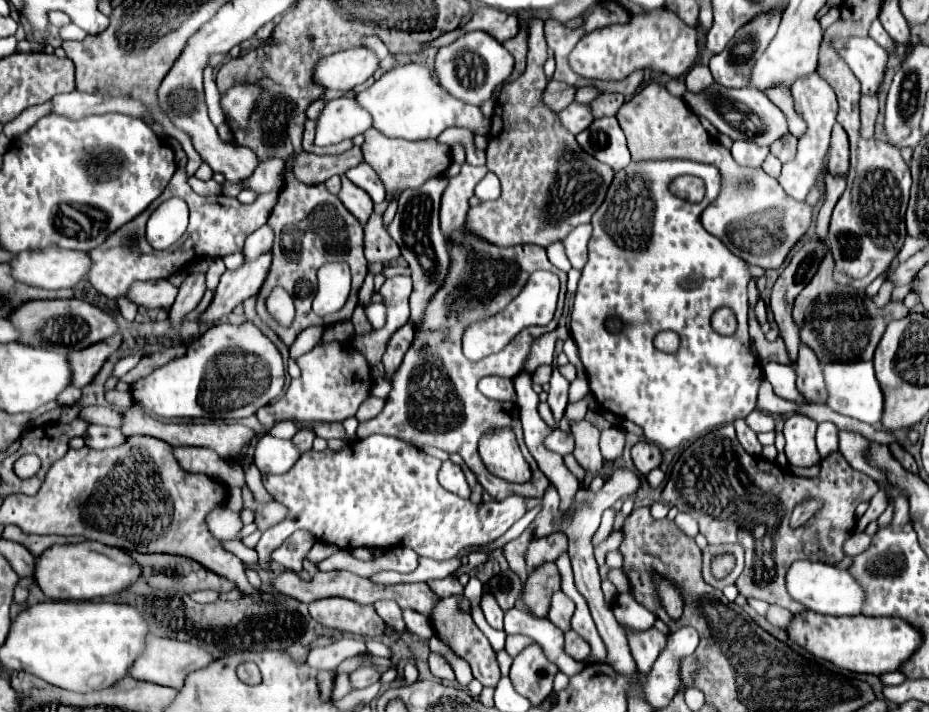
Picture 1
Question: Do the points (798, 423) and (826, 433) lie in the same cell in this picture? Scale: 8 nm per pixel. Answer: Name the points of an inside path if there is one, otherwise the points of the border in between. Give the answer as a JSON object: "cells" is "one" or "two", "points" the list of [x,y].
{"cells":"two","points":[[818,424],[815,439],[816,446],[818,448],[818,451],[820,452],[820,457],[822,458]]}

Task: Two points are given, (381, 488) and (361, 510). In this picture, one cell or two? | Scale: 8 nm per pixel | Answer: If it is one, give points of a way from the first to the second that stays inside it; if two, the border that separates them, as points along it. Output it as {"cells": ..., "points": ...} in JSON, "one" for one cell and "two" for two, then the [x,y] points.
{"cells":"one","points":[[377,504]]}

